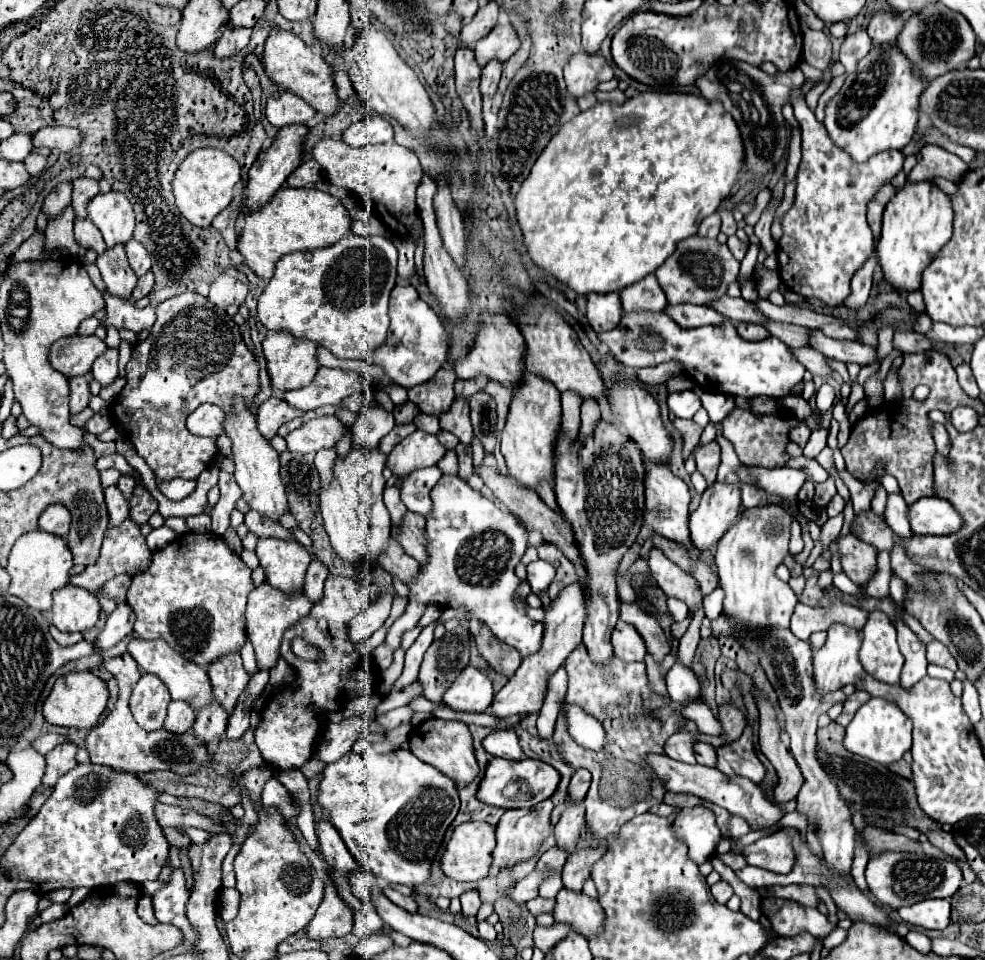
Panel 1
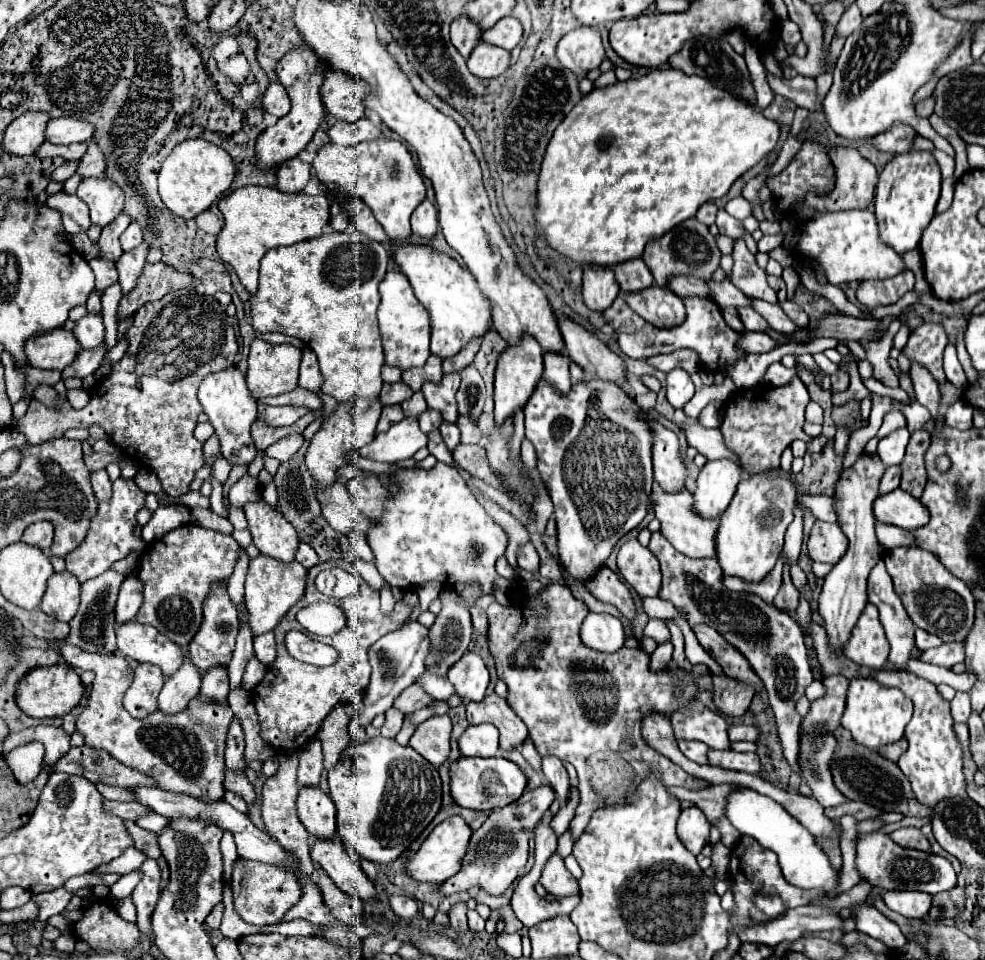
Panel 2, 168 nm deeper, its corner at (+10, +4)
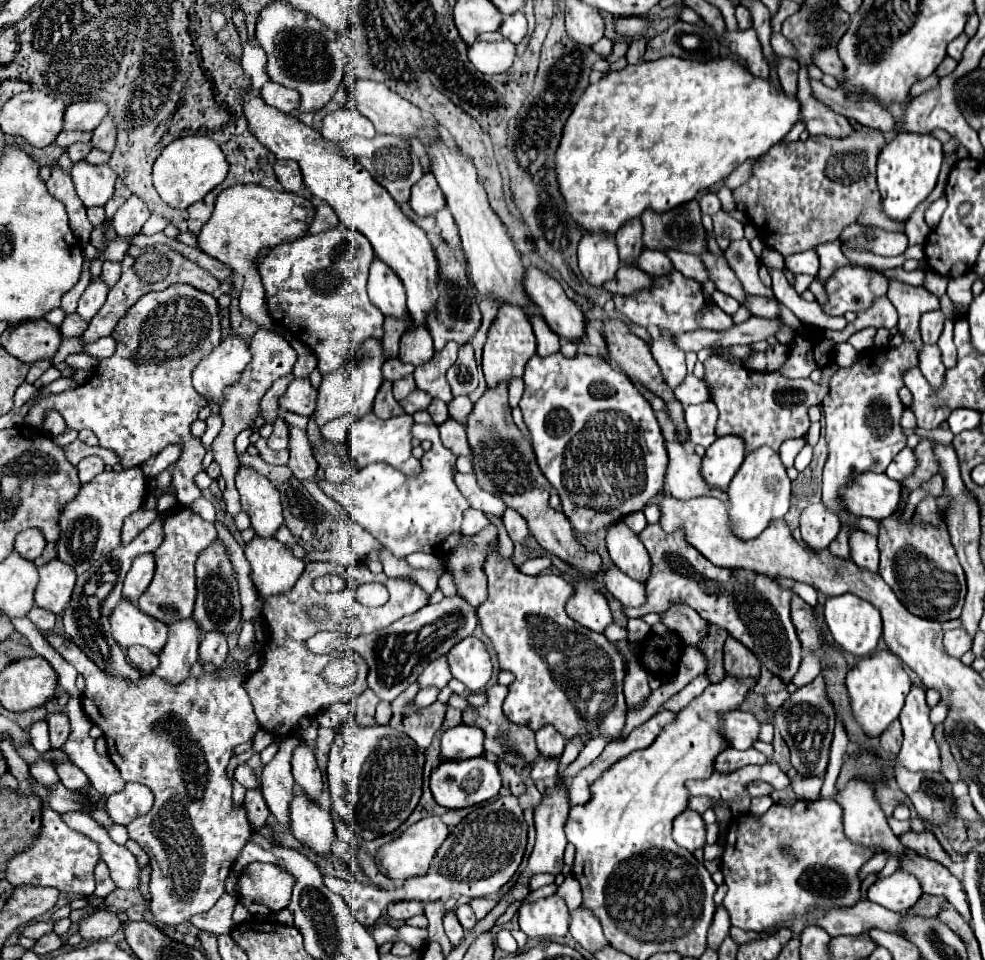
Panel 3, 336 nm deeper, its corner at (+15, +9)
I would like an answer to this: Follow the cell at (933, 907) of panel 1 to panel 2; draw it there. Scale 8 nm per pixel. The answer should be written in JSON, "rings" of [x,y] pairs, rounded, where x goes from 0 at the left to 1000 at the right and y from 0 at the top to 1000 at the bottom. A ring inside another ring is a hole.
{"rings":[[[901,927],[894,931],[894,935],[903,948],[913,950],[919,956],[939,956],[945,946],[945,931],[939,931],[939,929]]]}

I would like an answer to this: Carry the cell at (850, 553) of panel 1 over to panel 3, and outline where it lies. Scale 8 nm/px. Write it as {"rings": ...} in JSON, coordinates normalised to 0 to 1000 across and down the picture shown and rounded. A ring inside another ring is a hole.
{"rings":[[[835,524],[820,526],[812,536],[812,553],[822,572],[837,574],[853,555],[853,543],[849,543]]]}

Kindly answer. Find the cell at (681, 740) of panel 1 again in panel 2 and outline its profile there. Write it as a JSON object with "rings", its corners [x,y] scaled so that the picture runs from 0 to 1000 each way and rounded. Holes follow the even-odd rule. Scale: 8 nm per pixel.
{"rings":[[[710,729],[695,740],[687,740],[681,748],[683,763],[693,771],[710,771],[726,781],[740,781],[740,752],[734,744],[720,740]]]}

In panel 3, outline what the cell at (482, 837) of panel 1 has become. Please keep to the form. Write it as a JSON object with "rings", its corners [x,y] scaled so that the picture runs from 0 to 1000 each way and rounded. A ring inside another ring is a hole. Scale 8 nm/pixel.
{"rings":[[[441,849],[441,851],[432,851],[432,853],[426,853],[424,857],[416,859],[408,872],[392,878],[384,889],[382,889],[382,899],[386,901],[386,907],[400,916],[400,918],[412,918],[416,914],[426,914],[426,911],[432,911],[437,907],[437,901],[439,901],[439,895],[445,886],[445,882],[451,878],[451,874],[455,872],[457,864],[451,859],[451,855]]]}

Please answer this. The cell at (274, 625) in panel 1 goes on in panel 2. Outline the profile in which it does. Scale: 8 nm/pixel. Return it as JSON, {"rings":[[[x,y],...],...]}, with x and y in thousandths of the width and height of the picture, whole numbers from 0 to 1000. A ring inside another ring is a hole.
{"rings":[[[269,577],[255,581],[249,604],[249,625],[253,635],[253,652],[259,663],[277,656],[281,648],[293,638],[293,633],[306,625],[310,617],[310,604],[312,594],[304,585],[281,585]]]}

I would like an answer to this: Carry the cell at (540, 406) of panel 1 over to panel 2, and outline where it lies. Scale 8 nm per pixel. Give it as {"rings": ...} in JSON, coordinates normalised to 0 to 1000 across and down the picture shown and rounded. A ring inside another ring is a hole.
{"rings":[[[533,352],[529,360],[515,360],[507,369],[505,383],[503,383],[503,440],[505,442],[511,442],[515,433],[521,433],[523,425],[535,421],[549,392],[551,392],[551,365],[549,360],[545,360],[545,356],[541,356],[541,352]]]}

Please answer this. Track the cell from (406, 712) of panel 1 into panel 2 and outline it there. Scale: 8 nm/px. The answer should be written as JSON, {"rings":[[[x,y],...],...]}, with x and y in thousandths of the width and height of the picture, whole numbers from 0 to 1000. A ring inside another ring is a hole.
{"rings":[[[419,713],[419,715],[415,715],[413,719],[409,719],[407,721],[407,725],[403,727],[403,731],[399,733],[403,740],[407,740],[407,742],[421,742],[421,740],[427,740],[427,738],[434,738],[438,731],[440,731],[442,727],[440,725],[436,725],[429,717],[427,717],[427,713]]]}

